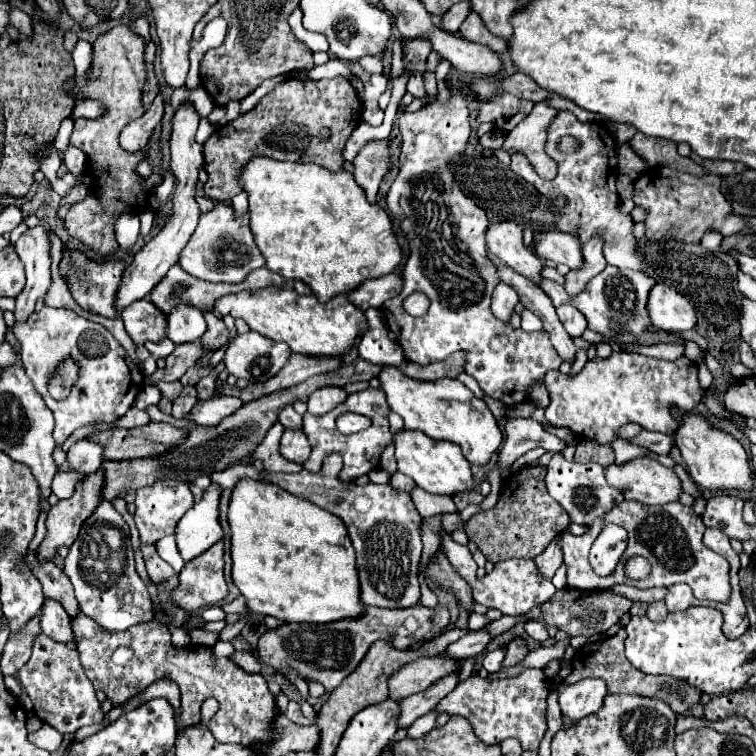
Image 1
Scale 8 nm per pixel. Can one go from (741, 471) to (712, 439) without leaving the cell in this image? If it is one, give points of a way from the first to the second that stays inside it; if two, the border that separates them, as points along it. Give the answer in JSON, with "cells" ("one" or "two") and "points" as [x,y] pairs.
{"cells":"one","points":[[726,456]]}

